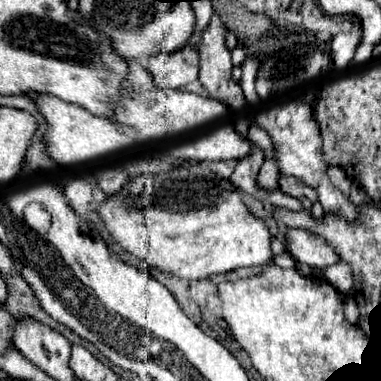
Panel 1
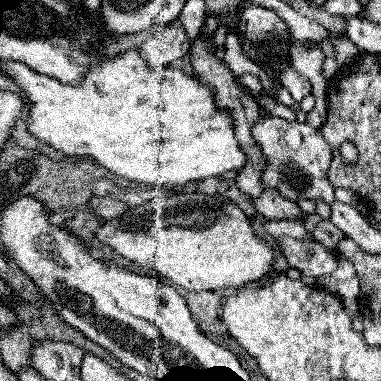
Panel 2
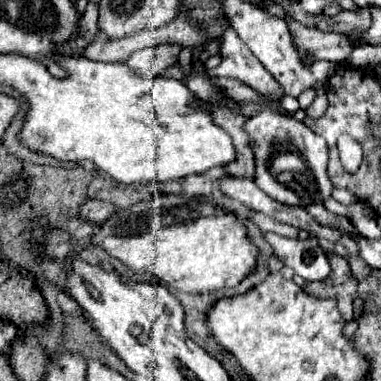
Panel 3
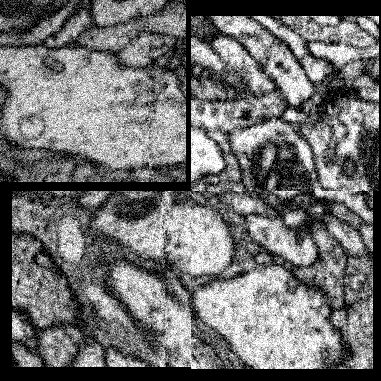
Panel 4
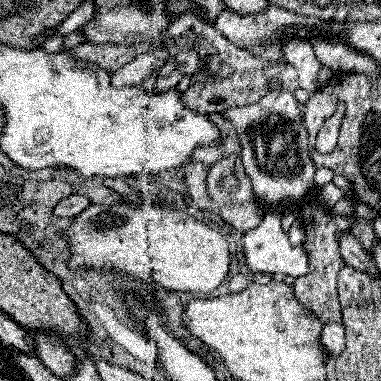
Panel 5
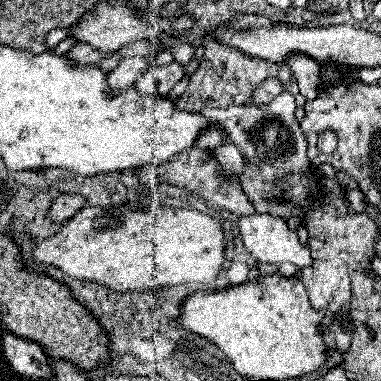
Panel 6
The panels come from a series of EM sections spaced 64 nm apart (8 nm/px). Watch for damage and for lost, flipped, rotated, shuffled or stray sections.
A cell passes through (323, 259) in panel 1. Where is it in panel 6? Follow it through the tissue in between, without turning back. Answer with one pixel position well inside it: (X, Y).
(268, 238)

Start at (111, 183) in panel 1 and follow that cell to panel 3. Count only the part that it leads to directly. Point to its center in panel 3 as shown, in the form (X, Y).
(94, 211)

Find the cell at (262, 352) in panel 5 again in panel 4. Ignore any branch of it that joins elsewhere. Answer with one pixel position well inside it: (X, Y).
(273, 324)

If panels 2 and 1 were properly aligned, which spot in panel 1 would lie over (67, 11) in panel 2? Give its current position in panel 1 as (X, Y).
(63, 23)

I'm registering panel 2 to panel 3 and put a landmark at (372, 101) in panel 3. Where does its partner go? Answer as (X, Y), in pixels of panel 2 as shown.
(376, 103)

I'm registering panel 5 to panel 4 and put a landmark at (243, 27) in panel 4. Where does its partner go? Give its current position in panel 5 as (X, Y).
(247, 8)

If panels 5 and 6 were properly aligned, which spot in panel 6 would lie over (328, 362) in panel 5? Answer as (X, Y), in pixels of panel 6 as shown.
(339, 350)

